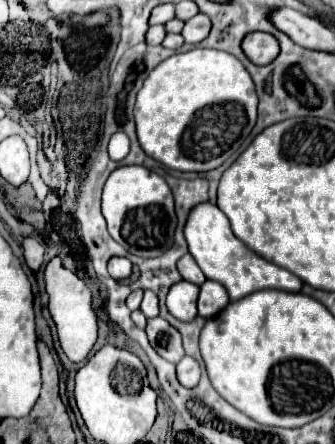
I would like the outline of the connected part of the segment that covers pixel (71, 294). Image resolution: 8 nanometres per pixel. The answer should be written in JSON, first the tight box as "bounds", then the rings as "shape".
{"bounds":[43,256,97,362],"shape":[[[55,256],[45,266],[43,280],[45,280],[45,292],[49,294],[49,312],[57,326],[59,344],[71,362],[83,362],[97,340],[97,316],[91,308],[91,292],[87,290],[85,282],[79,276],[61,266],[59,256]]]}

